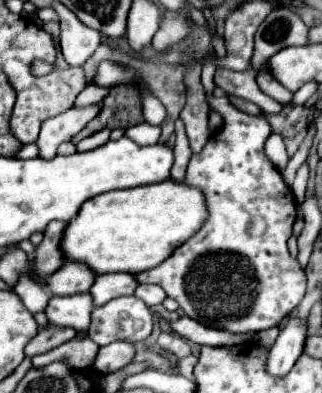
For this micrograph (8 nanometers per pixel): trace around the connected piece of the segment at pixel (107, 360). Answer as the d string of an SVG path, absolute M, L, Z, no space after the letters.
M116 341L116 343L110 343L106 347L100 347L92 367L106 375L106 373L114 373L114 371L120 371L122 367L126 367L134 357L134 345L132 343L124 343L124 341Z

